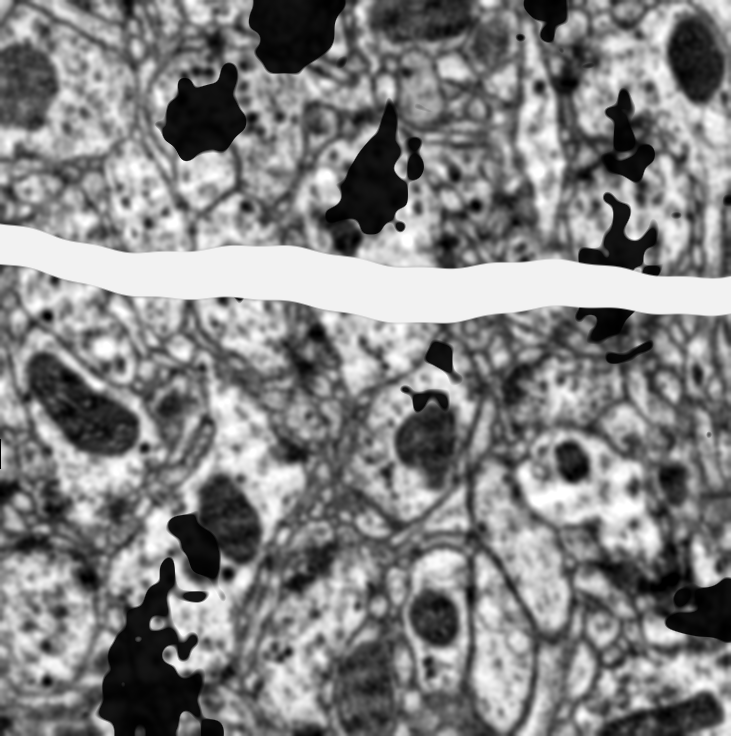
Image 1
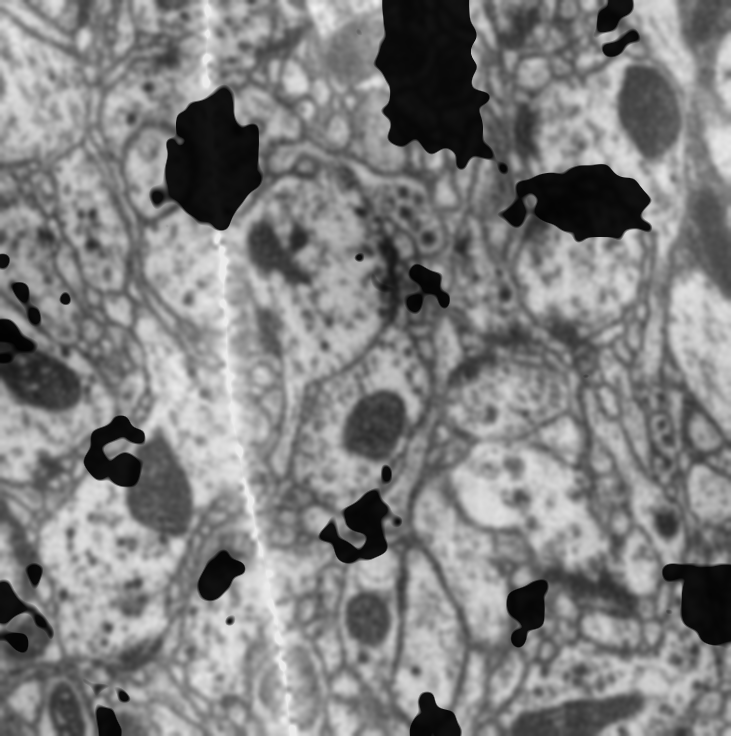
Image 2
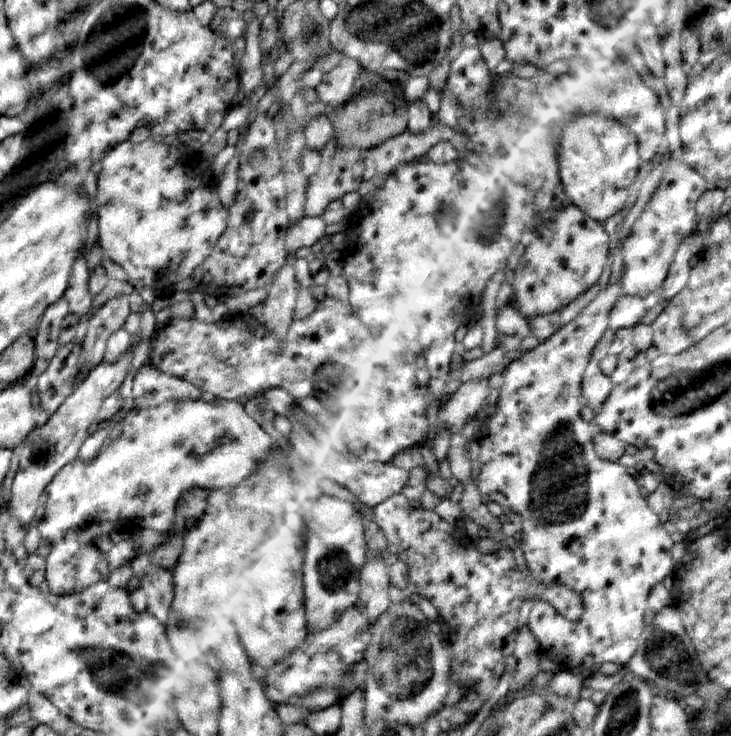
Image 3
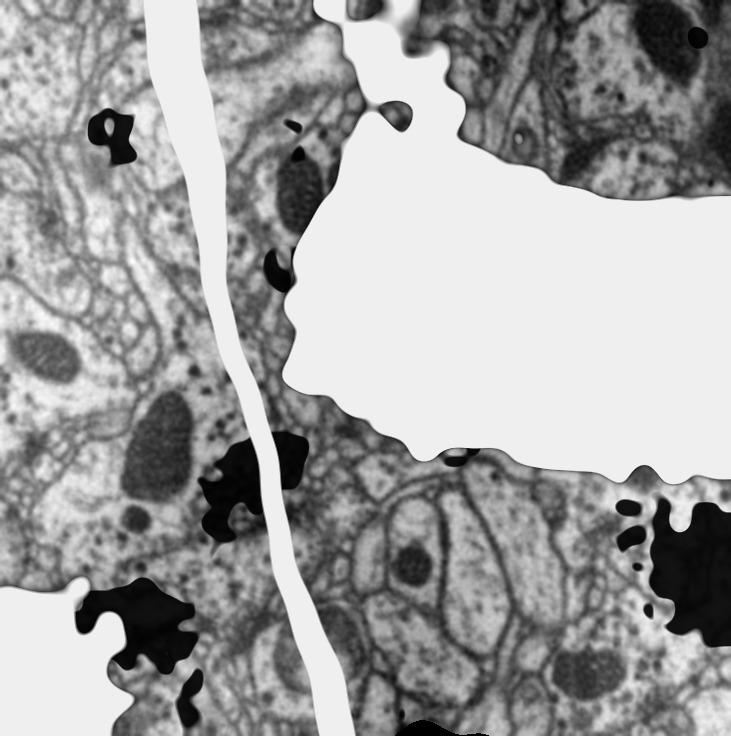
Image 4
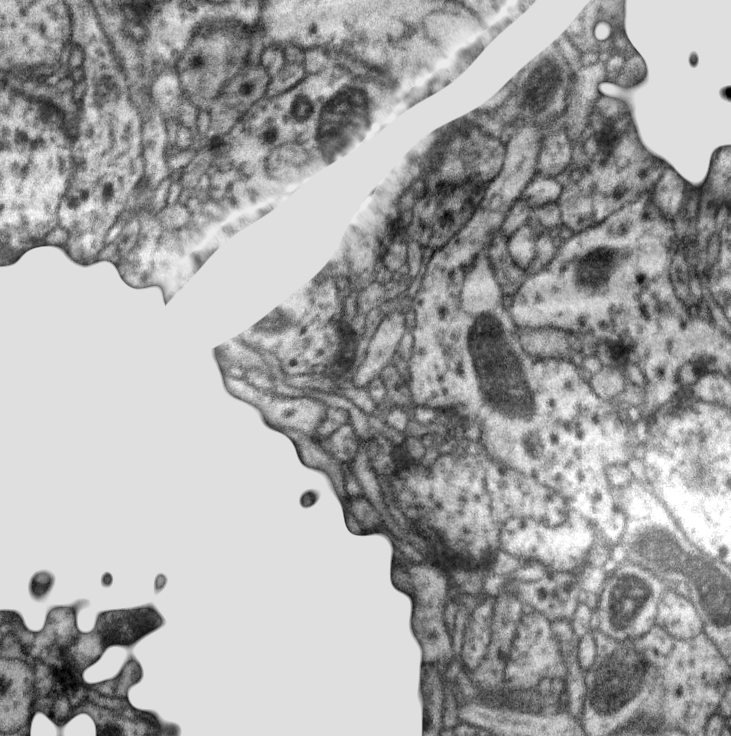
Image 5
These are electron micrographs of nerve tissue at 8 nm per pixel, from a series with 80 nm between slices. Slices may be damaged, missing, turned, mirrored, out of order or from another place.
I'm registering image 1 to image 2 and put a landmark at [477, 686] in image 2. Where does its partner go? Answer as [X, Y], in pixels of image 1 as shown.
[545, 690]

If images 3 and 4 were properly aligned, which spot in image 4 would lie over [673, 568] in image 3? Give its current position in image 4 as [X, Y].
[32, 535]

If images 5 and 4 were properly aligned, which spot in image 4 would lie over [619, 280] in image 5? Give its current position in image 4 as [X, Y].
[26, 371]

